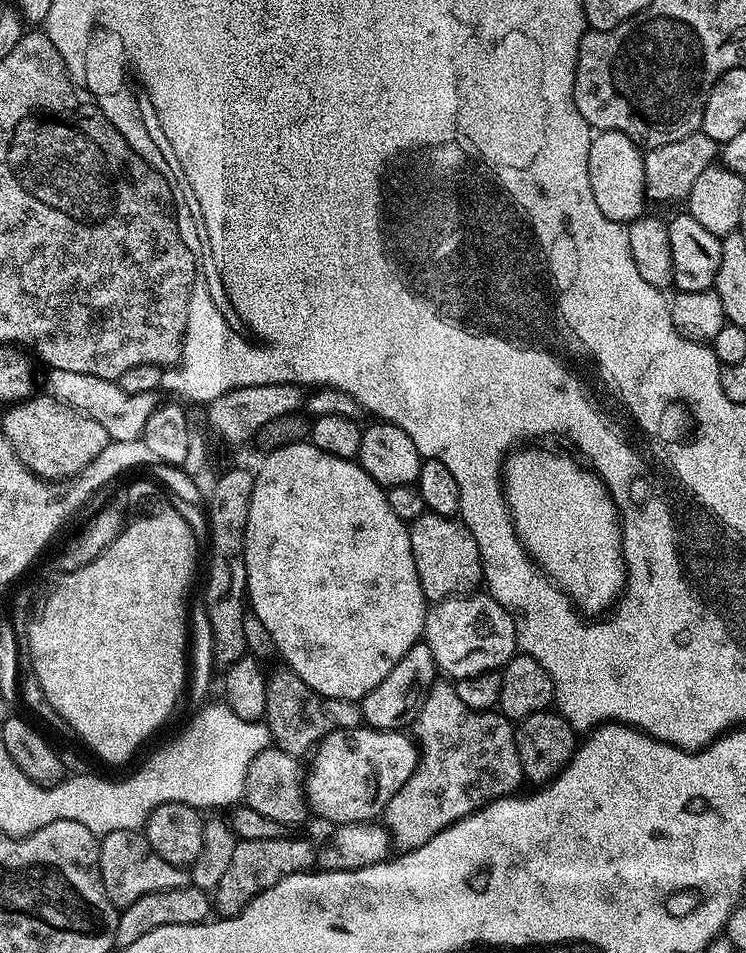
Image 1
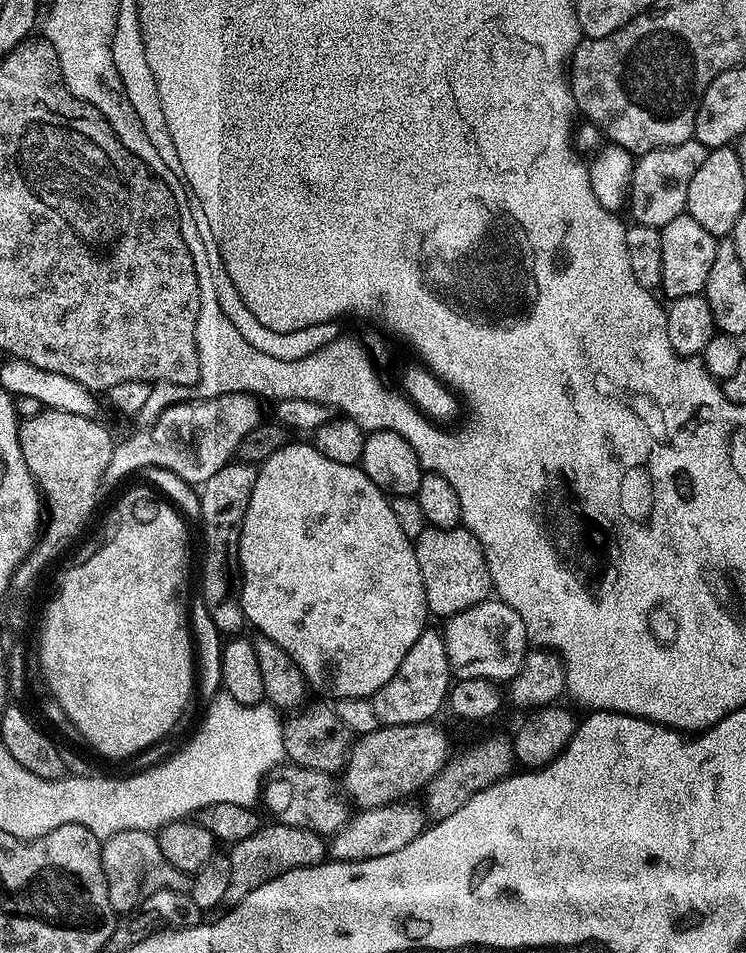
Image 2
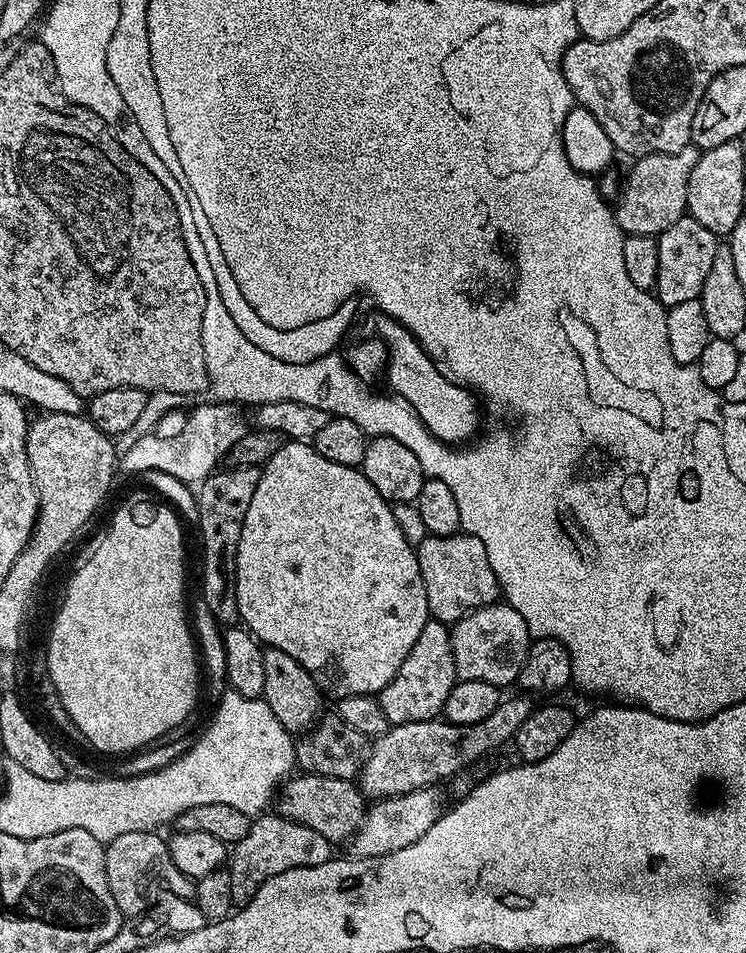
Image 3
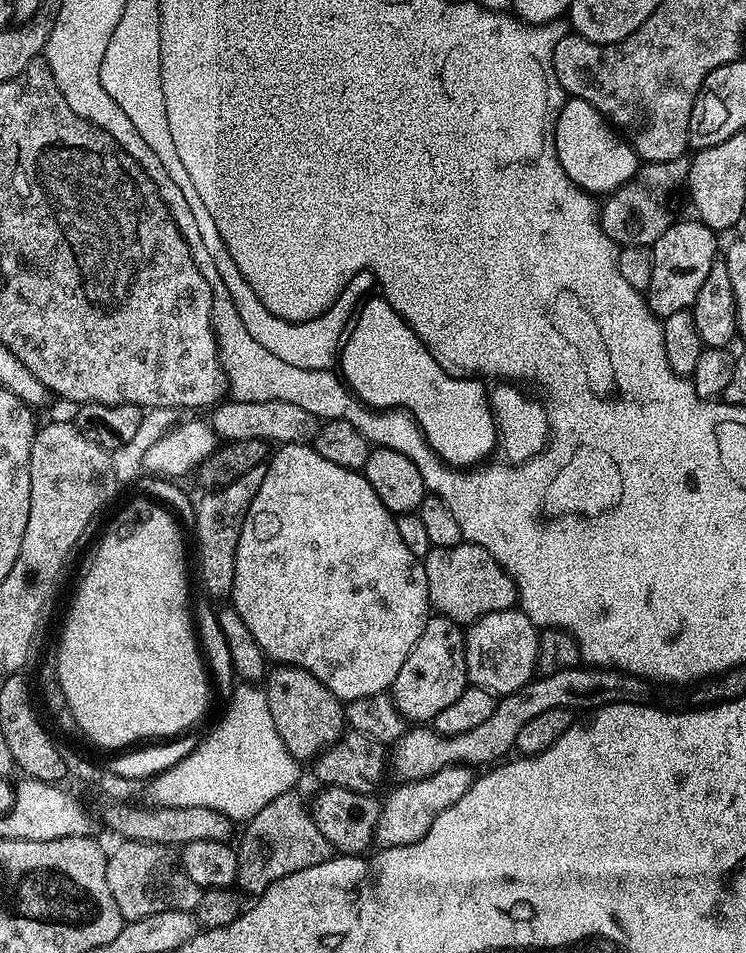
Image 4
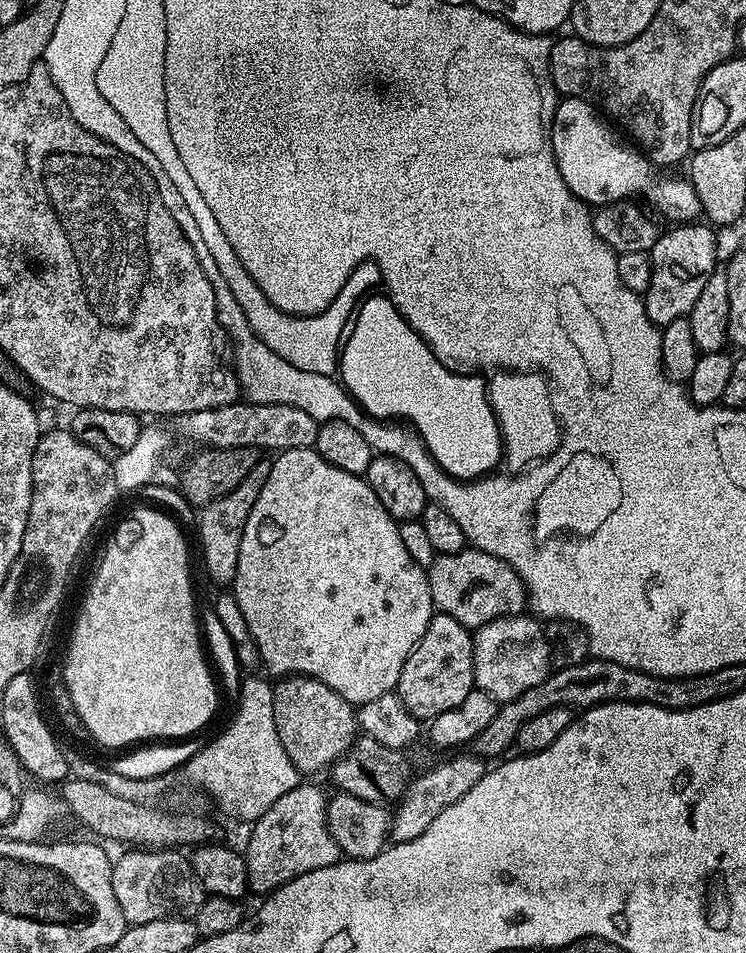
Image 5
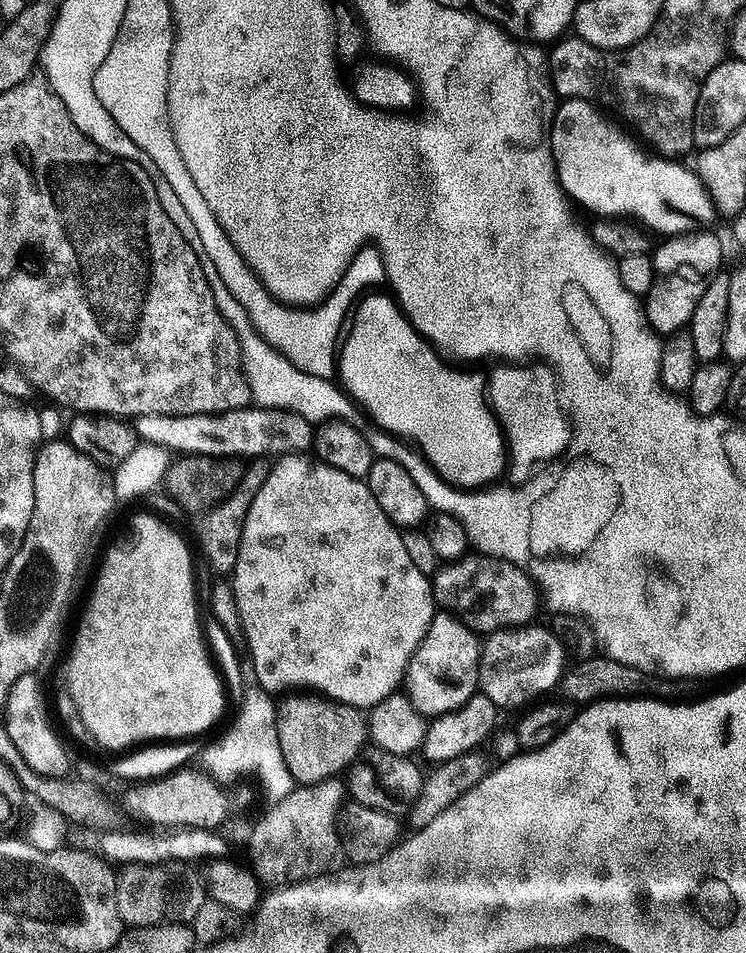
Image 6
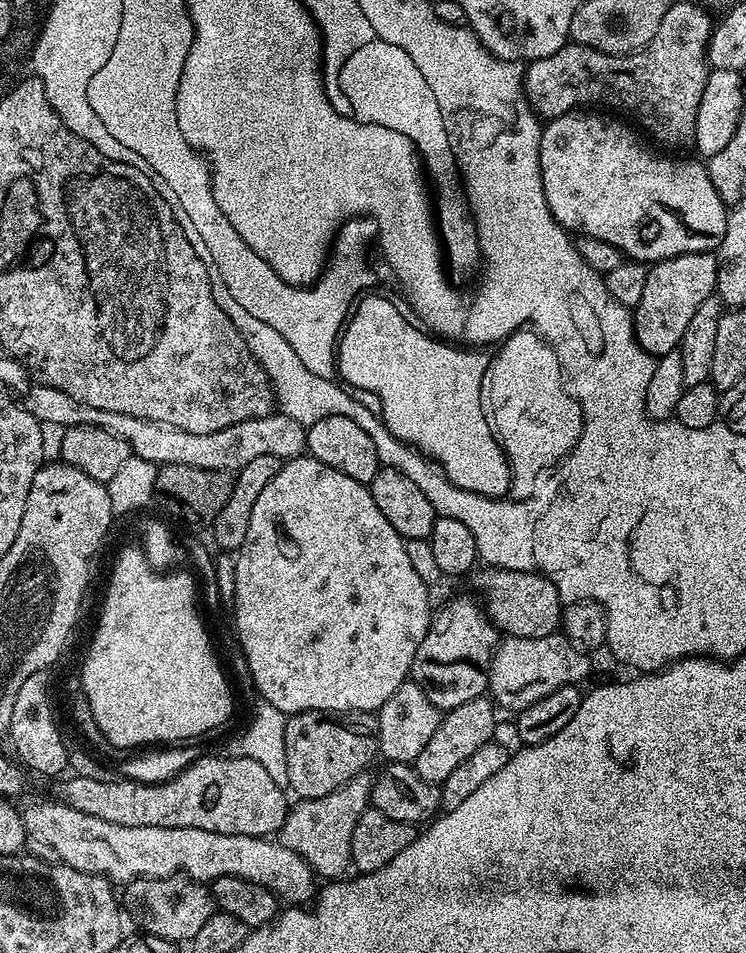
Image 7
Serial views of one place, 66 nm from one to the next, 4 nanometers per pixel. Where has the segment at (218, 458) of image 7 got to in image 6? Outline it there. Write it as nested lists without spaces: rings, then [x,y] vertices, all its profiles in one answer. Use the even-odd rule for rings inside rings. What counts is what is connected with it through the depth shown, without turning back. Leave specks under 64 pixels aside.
[[[249,406],[221,416],[167,416],[146,414],[134,420],[137,437],[172,454],[225,458],[279,458],[307,453],[312,447],[313,421],[281,408]]]

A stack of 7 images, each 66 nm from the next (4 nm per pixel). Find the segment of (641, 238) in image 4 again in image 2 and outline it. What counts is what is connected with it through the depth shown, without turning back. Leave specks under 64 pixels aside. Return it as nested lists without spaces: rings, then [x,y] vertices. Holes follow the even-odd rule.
[[[695,138],[666,148],[641,153],[632,172],[629,203],[632,218],[642,225],[661,229],[687,209],[689,184],[694,173],[706,160],[709,149]]]

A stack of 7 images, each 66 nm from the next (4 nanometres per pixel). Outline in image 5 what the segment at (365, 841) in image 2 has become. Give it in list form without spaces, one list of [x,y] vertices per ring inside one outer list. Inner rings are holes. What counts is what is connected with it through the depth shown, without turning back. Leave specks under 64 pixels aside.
[[[475,754],[456,756],[453,760],[448,760],[445,764],[440,764],[437,768],[422,773],[417,780],[413,779],[411,784],[405,788],[404,795],[399,797],[397,804],[400,805],[397,806],[396,812],[394,808],[391,813],[391,839],[401,844],[418,838],[418,834],[422,834],[422,830],[426,830],[426,826],[430,826],[430,822],[434,822],[434,818],[438,818],[442,810],[446,810],[446,806],[458,802],[458,798],[462,798],[462,794],[466,794],[470,786],[474,786],[484,777],[486,771],[484,764],[485,761]]]

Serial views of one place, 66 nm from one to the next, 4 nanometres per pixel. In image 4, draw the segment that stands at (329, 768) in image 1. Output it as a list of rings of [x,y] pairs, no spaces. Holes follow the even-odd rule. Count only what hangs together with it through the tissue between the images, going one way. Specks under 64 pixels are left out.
[[[577,666],[544,674],[539,678],[529,680],[508,696],[499,697],[494,706],[494,714],[490,714],[486,722],[474,726],[474,730],[466,730],[466,734],[443,736],[431,726],[409,727],[404,735],[391,745],[391,770],[393,768],[400,775],[399,779],[407,782],[430,778],[430,774],[438,774],[438,770],[455,764],[492,766],[503,761],[509,755],[508,751],[511,753],[515,749],[522,726],[526,726],[526,722],[533,720],[537,714],[543,714],[545,710],[555,708],[595,710],[607,704],[643,704],[649,699],[649,681],[642,680],[639,676],[629,676],[623,670]]]

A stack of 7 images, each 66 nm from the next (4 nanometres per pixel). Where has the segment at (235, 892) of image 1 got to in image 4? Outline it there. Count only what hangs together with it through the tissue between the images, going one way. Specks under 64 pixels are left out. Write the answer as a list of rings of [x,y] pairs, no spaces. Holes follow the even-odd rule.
[[[291,791],[274,798],[274,802],[262,806],[262,810],[243,825],[244,837],[236,848],[238,870],[235,887],[241,893],[262,893],[274,882],[298,874],[298,870],[310,870],[310,866],[318,866],[318,862],[326,862],[333,855],[332,845],[322,838],[322,830],[318,830],[312,820],[311,811],[296,795]]]

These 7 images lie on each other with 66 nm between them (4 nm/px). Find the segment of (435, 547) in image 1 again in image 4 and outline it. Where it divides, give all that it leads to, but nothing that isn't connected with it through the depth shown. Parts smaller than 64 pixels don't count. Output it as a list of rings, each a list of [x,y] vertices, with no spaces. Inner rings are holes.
[[[462,542],[449,548],[431,548],[422,563],[426,570],[429,605],[455,624],[467,626],[486,614],[506,610],[517,603],[512,579],[482,546]]]

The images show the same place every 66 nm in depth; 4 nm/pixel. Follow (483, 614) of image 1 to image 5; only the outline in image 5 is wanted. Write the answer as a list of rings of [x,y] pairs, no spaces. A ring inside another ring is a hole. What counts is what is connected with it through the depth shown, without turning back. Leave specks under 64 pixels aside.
[[[521,614],[503,616],[475,629],[472,638],[472,657],[474,684],[479,691],[490,694],[497,702],[507,702],[518,698],[520,694],[526,694],[526,690],[538,686],[547,679],[553,667],[554,648],[548,645],[539,623],[541,624],[541,621],[531,615]]]

